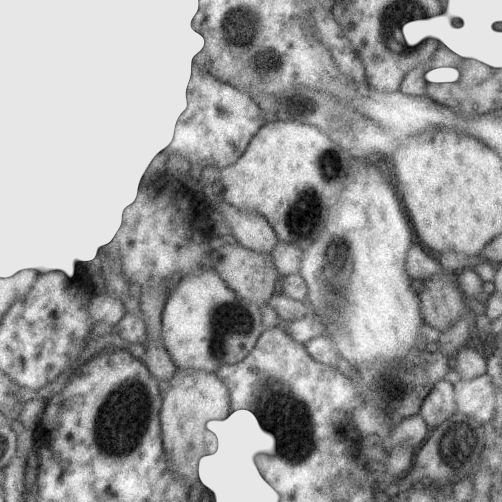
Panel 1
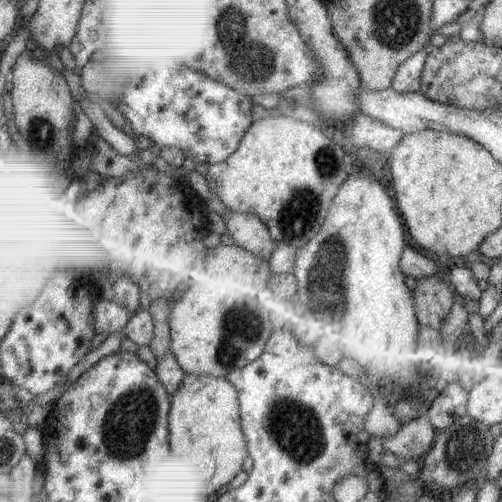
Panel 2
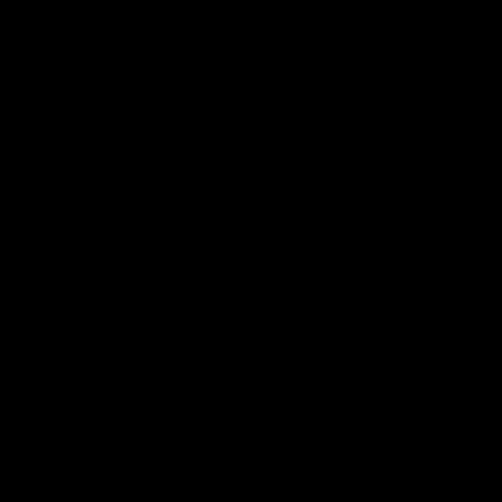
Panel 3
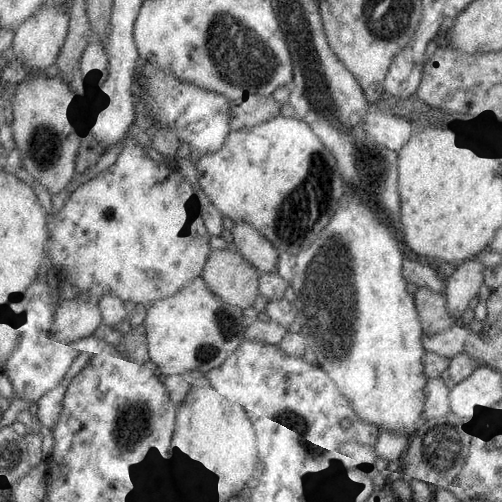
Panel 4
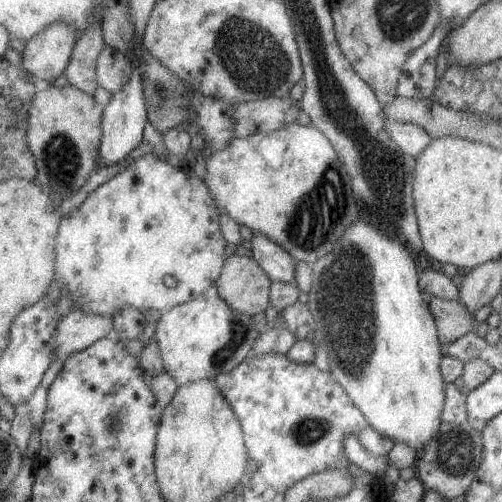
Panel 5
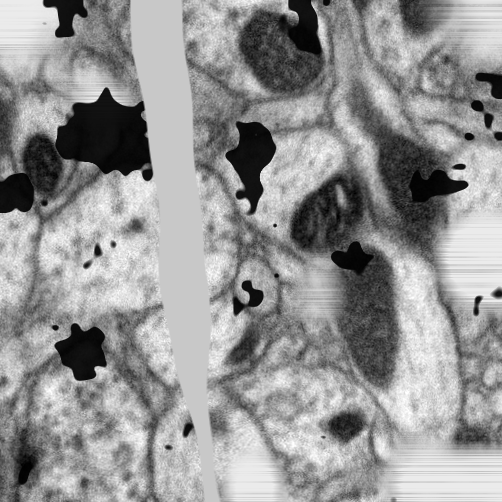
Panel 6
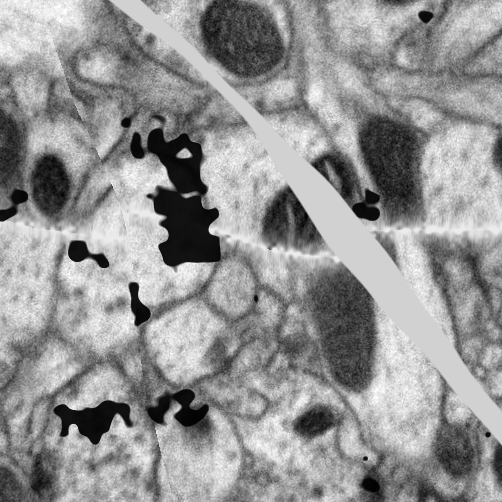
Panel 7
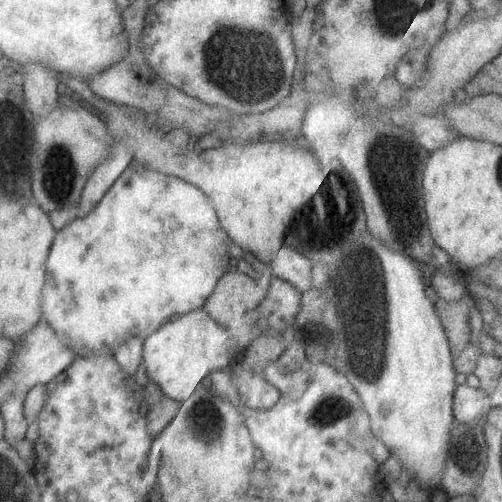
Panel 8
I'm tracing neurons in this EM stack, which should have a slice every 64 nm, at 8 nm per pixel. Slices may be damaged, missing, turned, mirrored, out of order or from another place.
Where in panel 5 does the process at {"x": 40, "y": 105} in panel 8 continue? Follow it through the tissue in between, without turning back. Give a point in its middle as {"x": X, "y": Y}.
{"x": 46, "y": 55}

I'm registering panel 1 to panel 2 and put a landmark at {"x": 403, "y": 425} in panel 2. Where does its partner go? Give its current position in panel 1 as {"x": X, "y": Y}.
{"x": 395, "y": 422}

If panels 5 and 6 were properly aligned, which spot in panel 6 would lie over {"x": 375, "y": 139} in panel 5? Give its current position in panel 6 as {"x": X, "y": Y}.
{"x": 399, "y": 137}

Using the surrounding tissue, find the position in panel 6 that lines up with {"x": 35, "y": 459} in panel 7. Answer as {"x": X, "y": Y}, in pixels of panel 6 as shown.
{"x": 21, "y": 434}

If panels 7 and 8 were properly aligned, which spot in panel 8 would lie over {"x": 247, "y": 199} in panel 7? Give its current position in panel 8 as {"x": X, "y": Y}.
{"x": 262, "y": 216}

